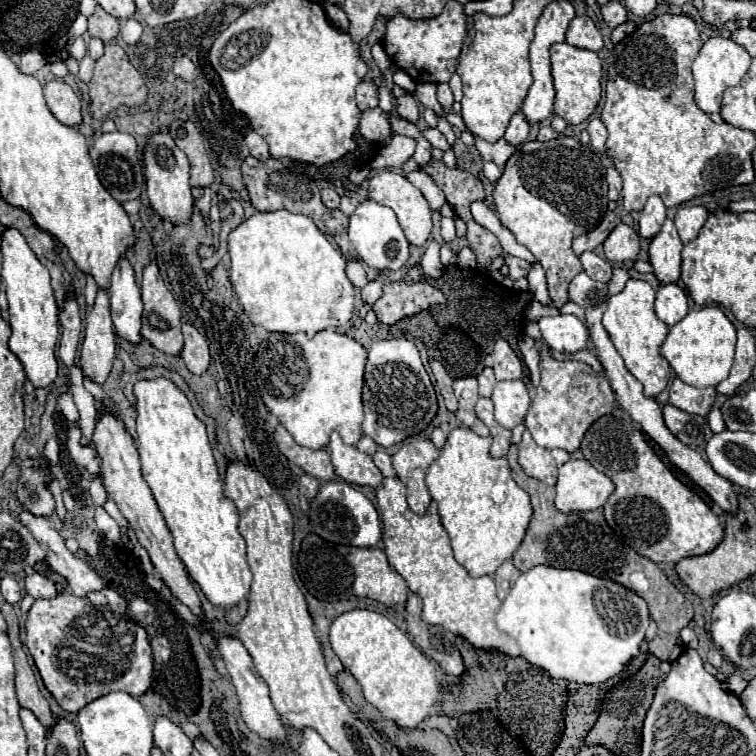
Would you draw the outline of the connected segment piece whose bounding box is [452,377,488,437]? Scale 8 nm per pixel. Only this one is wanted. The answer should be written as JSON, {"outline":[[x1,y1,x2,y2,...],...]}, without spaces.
{"outline":[[476,377,456,379,452,387,454,387,456,399,458,399,456,417,458,417,466,427,470,427,476,435,488,437,488,427,486,427,486,425,476,417,476,413,474,413,474,405,476,405,476,401,480,399]]}

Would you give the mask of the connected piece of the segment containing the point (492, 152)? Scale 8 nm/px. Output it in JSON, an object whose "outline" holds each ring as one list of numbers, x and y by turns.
{"outline":[[476,139,476,149,482,155,484,161,492,161,498,167,504,167,504,163,516,153,516,147,510,145,506,139,498,139,496,143,488,143,484,139]]}

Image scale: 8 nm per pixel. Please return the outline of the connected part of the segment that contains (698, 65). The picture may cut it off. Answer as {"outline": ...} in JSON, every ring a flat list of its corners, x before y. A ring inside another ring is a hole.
{"outline":[[714,37,704,43,698,57,694,59,692,71,694,71,694,83,696,83,696,95,694,101,704,113,718,113,722,109,722,93,726,87,738,83,744,73,750,67,750,55,736,43,732,43,726,37]]}

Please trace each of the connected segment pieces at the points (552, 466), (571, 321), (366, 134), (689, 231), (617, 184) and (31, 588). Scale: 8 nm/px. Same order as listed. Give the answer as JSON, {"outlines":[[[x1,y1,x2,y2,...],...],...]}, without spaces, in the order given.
{"outlines":[[[524,431,518,445,518,463,522,465,528,477,544,481,546,485,556,485,558,467,570,459,570,453,564,449,544,449,538,447,528,431]],[[558,313,554,317,542,317,538,327,542,331,544,343,552,351,574,353,584,349,588,343,588,329,576,315]],[[380,107,364,111,358,129,360,129,362,137,368,139,368,141,374,141,374,143,380,143,380,145,390,143,390,137,392,137,390,123,386,119,386,113]],[[688,205,688,207,682,207,676,213,674,223,676,223,676,229,678,229,682,243,696,239,696,235,702,229,706,217,708,217,708,211,702,205]],[[610,167,610,169,606,171,606,181,608,181,608,185,610,185,608,199,610,199,610,201,616,201,618,195,620,195,620,191,622,191,622,179,620,179,620,175,618,175,618,171,616,171,614,167]],[[32,573,28,579,26,579,26,593,32,595,34,599,54,599,58,595,58,589,56,585,46,579,44,575,40,573]]]}

